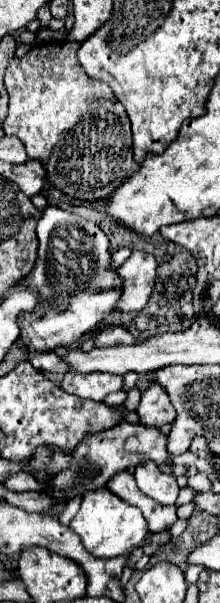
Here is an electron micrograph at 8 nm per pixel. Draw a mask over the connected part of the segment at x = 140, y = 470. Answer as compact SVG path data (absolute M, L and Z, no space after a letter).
M144 461L144 465L138 465L134 471L138 489L142 493L146 493L148 497L156 499L162 505L174 505L176 497L178 497L178 483L174 475L166 475L160 471L160 467L156 467L156 463L152 461Z

